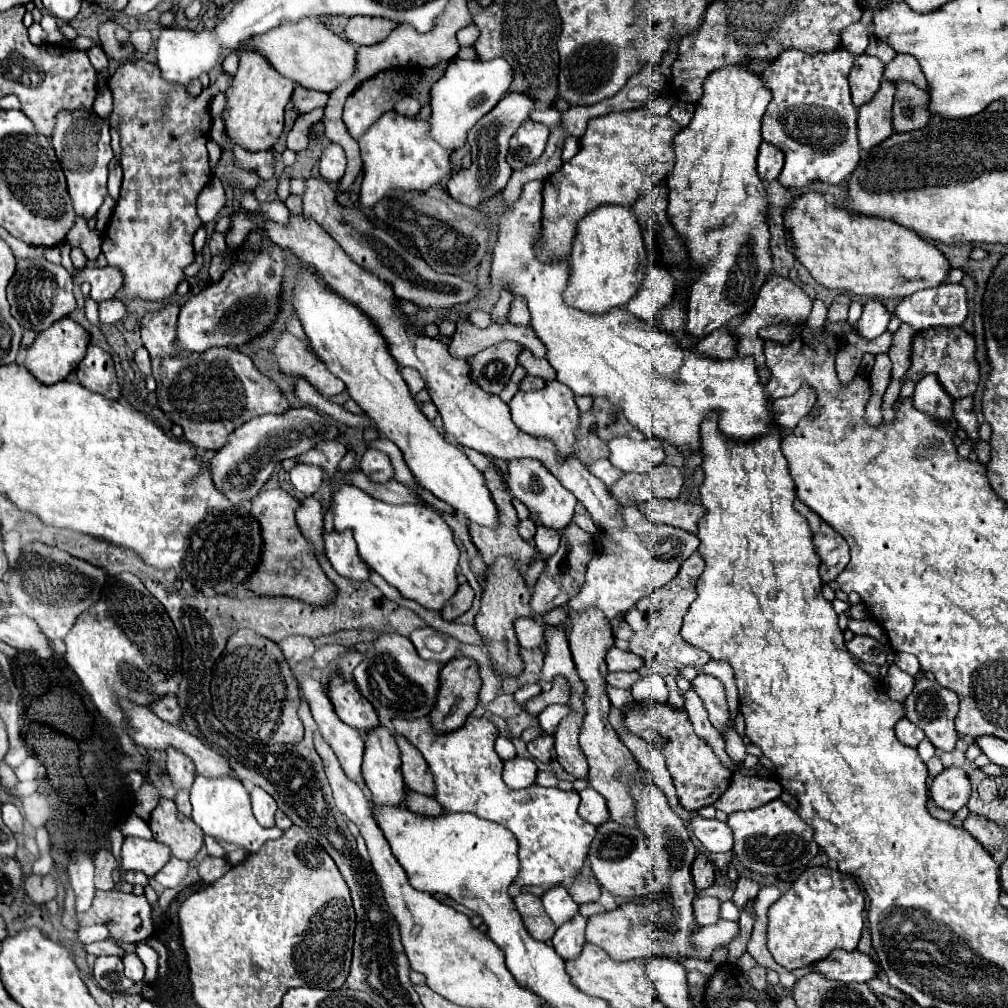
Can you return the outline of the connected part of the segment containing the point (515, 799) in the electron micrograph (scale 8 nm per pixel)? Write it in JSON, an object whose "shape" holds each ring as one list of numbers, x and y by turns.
{"shape":[[468,716,460,730,450,734,434,734,428,718,396,718,394,732,408,738,410,744,416,746,426,758,436,784,434,798,442,806,442,814,472,812,478,818,502,824,516,836,520,846,520,872,514,884,518,888,552,888,556,884,572,882,578,876,596,834,596,828,590,822,584,822,578,814,578,792,564,792,560,788,544,788,538,784,524,790,510,790,502,780,504,762,494,750,498,730,490,720]]}

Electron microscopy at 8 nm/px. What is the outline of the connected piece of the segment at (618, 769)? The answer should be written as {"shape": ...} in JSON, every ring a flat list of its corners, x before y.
{"shape":[[590,610,588,614,572,614,570,612,572,626,568,630,568,642,570,652,578,670,578,676,586,688,584,692,584,718,582,718,582,730,580,730,580,746,588,760,588,780,590,786,600,792,610,810,610,818,624,824,624,826,636,826,634,820,634,802,628,794,628,780,638,774,636,758,630,754,630,750,620,742,618,734,608,722,610,712,610,700,606,694,606,674,608,666,604,662,606,652,614,646,614,636,610,624,604,620,604,616,598,610]]}

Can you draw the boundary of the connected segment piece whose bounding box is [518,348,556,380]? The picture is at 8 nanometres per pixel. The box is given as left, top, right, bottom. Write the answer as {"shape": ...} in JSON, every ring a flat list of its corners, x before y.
{"shape":[[522,350,520,356,518,356,518,366,522,366,528,374,534,374,534,376,540,376,544,380,554,380,554,370,550,368,550,364,546,362,546,358,536,358,530,350]]}

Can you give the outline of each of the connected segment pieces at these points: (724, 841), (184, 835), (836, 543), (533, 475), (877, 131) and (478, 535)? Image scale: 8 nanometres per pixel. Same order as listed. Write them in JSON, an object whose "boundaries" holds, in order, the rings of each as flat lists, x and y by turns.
{"boundaries":[[[700,814,690,818,690,828,694,836,706,846,708,852,730,852,732,850,732,830,720,820,706,820]],[[162,798,152,812,148,826,154,834,154,840,166,844,174,858,190,862,202,848,204,832,190,818,182,818,178,814,174,800]],[[800,500,794,502,796,512,800,512,812,530,812,542,816,548,816,554,820,558,820,576,824,582,832,582,848,564,848,544,846,540,832,530,824,520,820,520,808,506,804,506]],[[520,458,520,460,510,460,508,462,508,486,520,502,526,504,528,510,534,510,544,526,552,526,556,530,562,530,564,526,570,524,574,516,574,506,576,498,572,496,570,490,566,490,560,480,540,462,534,458]],[[884,80,874,100,858,112,858,142,862,150,870,150,886,140,892,130,892,106,894,106,896,82]],[[494,470,484,472,484,476,486,476,488,490,492,492,492,498,494,498,494,502,496,502,496,506,498,506,498,512,500,512,500,528,498,528,498,530,488,530,488,528,480,528,480,526,470,524,472,542,474,542,476,548,480,550,482,560,486,562,486,566,492,566,492,562,496,562,496,558,500,558,500,556,512,558,518,566,520,566,520,564,530,564,530,560,534,558,536,550,534,550,528,542,524,542,522,536,518,534,518,522,520,522,520,520,518,520,518,516,516,516,516,510,514,510,514,506,512,506,512,498,508,496,502,478,500,478]]]}

